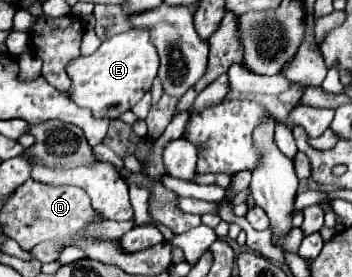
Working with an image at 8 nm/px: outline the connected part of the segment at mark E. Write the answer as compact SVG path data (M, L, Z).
M131 28L105 40L91 56L79 56L67 66L67 72L73 80L69 94L77 106L89 108L93 116L117 118L143 98L157 76L157 68L159 52L151 42L151 30Z

